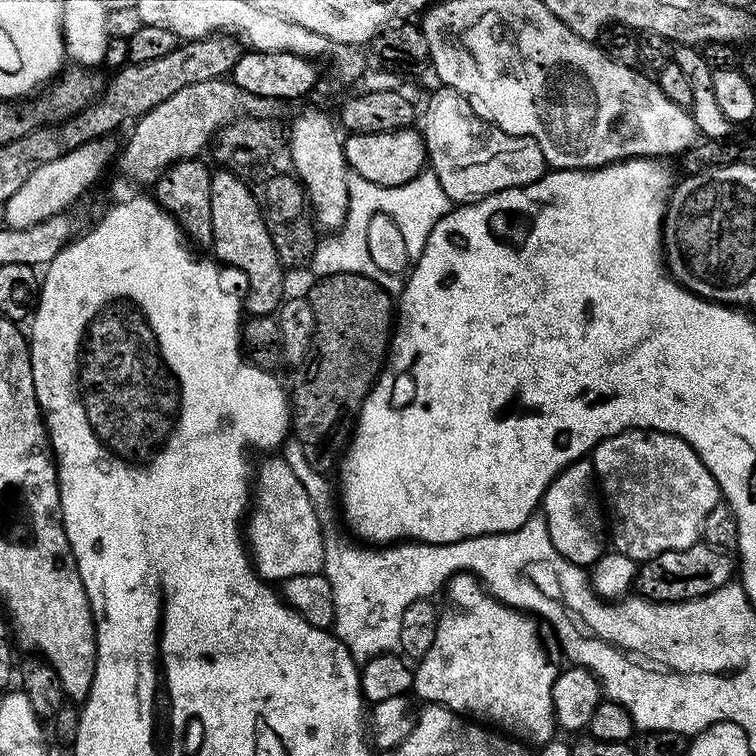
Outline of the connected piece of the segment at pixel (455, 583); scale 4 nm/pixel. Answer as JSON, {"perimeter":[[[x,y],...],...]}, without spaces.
{"perimeter":[[[471,572],[456,573],[443,589],[443,596],[444,604],[439,609],[437,633],[434,634],[433,645],[415,665],[412,692],[420,695],[421,701],[441,704],[452,712],[475,718],[525,745],[549,744],[558,732],[552,713],[552,691],[558,668],[552,665],[552,660],[540,641],[537,621],[529,613],[497,600]]]}

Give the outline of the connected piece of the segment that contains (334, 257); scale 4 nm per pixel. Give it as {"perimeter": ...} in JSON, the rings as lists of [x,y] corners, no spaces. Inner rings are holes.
{"perimeter":[[[425,170],[406,182],[401,188],[378,186],[374,182],[366,182],[366,178],[355,174],[348,177],[348,209],[342,226],[335,229],[334,234],[317,243],[312,252],[310,267],[313,277],[319,278],[338,274],[339,272],[360,272],[363,276],[372,276],[374,269],[370,262],[370,246],[366,244],[367,231],[374,214],[381,212],[390,217],[402,230],[402,238],[406,238],[406,250],[409,257],[415,258],[426,246],[426,238],[430,238],[430,230],[446,213],[450,211],[450,201],[442,182],[431,172]]]}

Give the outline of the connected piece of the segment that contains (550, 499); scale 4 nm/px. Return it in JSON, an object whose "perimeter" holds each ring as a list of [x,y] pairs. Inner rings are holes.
{"perimeter":[[[591,459],[575,460],[559,472],[554,482],[550,482],[542,501],[542,514],[548,523],[550,538],[562,558],[581,566],[592,566],[606,552],[606,516],[598,499],[598,481],[592,471]]]}

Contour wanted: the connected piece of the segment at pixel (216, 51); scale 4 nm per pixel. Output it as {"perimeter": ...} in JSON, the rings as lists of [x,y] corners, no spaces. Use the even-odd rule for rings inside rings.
{"perimeter":[[[213,34],[205,40],[181,43],[170,54],[162,54],[162,58],[129,62],[123,68],[115,69],[111,73],[112,80],[110,76],[103,92],[88,107],[69,116],[63,125],[64,136],[68,139],[67,147],[77,148],[91,140],[105,137],[108,134],[106,132],[112,131],[128,119],[131,121],[143,116],[151,108],[158,106],[158,102],[170,98],[170,94],[175,94],[177,90],[182,90],[182,86],[227,77],[241,54],[242,44],[236,36]]]}

